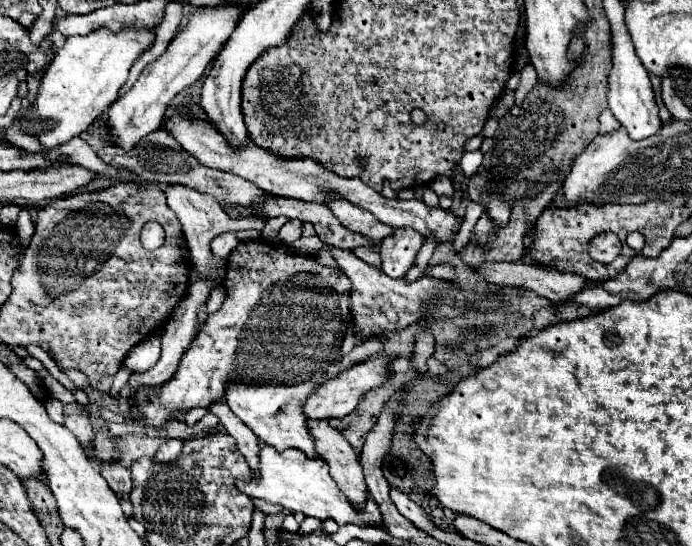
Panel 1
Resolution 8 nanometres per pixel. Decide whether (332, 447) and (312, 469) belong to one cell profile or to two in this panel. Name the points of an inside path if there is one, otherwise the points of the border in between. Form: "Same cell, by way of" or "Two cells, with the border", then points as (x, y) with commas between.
Two cells, with the border (319, 457), (328, 463), (330, 474), (336, 481), (341, 493), (345, 494), (350, 504), (358, 512), (365, 510), (366, 502), (371, 497)

